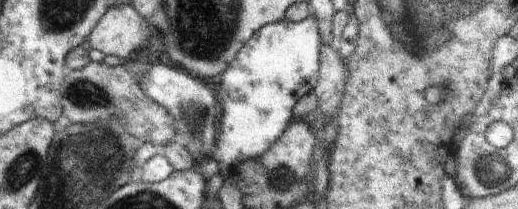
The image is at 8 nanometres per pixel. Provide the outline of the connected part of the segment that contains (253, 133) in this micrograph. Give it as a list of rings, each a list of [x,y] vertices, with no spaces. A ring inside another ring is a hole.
[[[314,16],[301,20],[300,22],[290,22],[286,20],[278,21],[277,23],[270,23],[259,28],[244,46],[236,53],[236,58],[223,70],[222,76],[219,77],[221,81],[221,88],[218,88],[216,98],[222,100],[223,116],[221,120],[221,131],[217,132],[215,137],[215,149],[212,159],[215,159],[219,164],[219,176],[226,177],[228,170],[233,170],[238,162],[253,159],[260,156],[265,150],[268,150],[274,143],[283,135],[286,127],[291,123],[293,118],[292,108],[304,95],[310,95],[314,92],[317,80],[319,77],[319,66],[321,61],[322,40],[319,34],[318,22]]]

